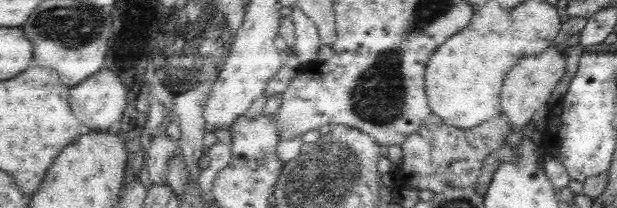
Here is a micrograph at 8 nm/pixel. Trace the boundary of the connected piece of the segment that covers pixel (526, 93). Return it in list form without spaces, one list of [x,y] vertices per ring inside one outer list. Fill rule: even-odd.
[[[550,46],[544,53],[534,56],[525,56],[519,64],[509,73],[501,90],[501,113],[510,121],[510,128],[513,132],[520,132],[534,116],[535,112],[545,106],[552,90],[560,82],[566,72],[565,46]]]

